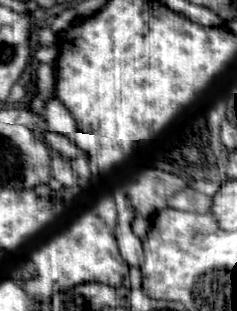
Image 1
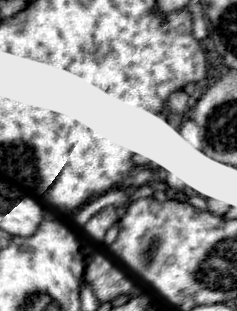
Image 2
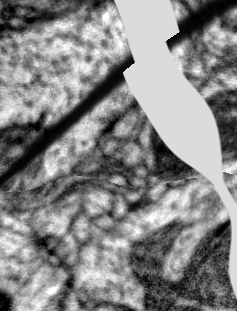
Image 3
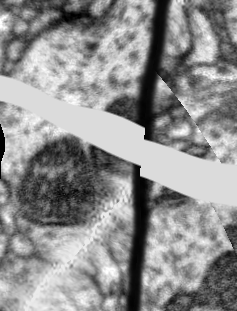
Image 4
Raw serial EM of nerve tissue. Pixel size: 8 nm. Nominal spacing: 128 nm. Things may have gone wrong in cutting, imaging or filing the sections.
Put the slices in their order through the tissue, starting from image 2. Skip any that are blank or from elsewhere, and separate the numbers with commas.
2, 3, 1, 4

